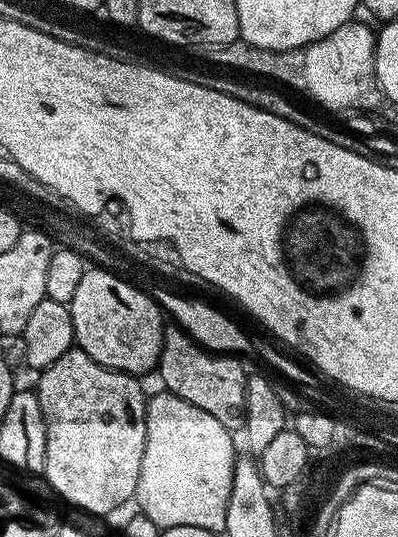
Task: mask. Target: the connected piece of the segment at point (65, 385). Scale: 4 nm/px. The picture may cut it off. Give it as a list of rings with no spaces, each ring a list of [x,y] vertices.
[[[79,348],[59,356],[38,378],[35,393],[47,432],[43,478],[50,491],[89,514],[109,514],[124,502],[132,503],[147,444],[147,393],[140,381],[91,360]]]

